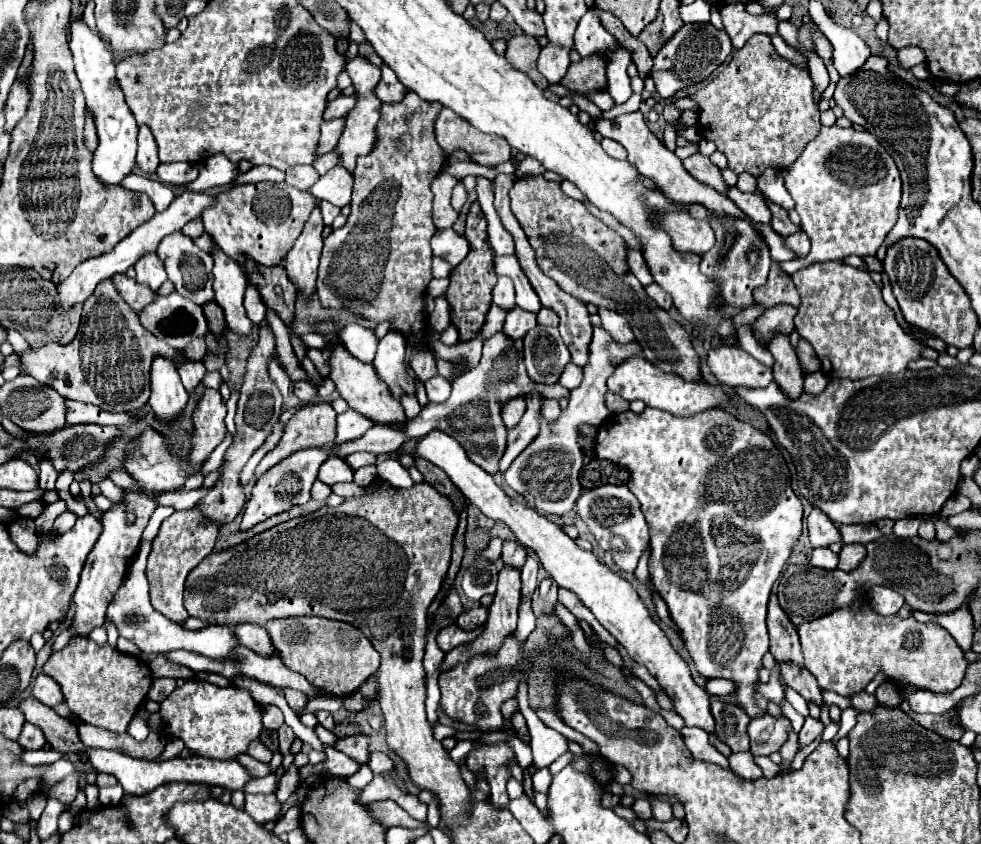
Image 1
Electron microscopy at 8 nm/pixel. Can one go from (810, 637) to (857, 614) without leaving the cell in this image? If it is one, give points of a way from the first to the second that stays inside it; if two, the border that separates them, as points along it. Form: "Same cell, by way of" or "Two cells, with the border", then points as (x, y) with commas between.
Same cell, by way of (833, 626)

